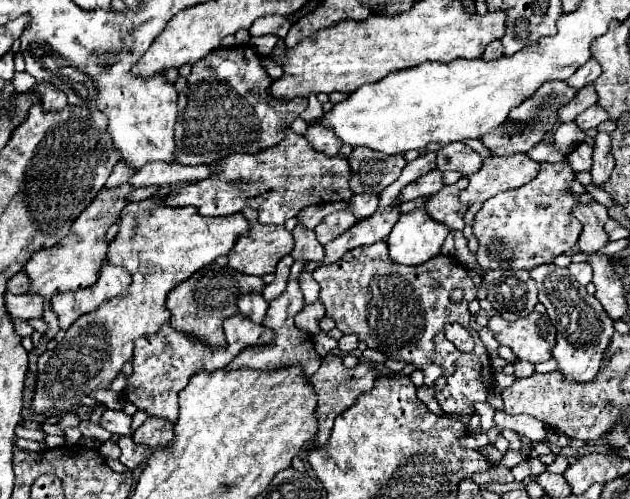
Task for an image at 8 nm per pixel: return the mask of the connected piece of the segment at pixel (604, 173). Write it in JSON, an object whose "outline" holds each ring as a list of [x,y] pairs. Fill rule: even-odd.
{"outline":[[[599,132],[595,138],[595,152],[593,152],[593,168],[591,168],[591,176],[593,176],[593,186],[601,186],[609,180],[611,170],[613,170],[613,158],[609,152],[609,134]]]}

